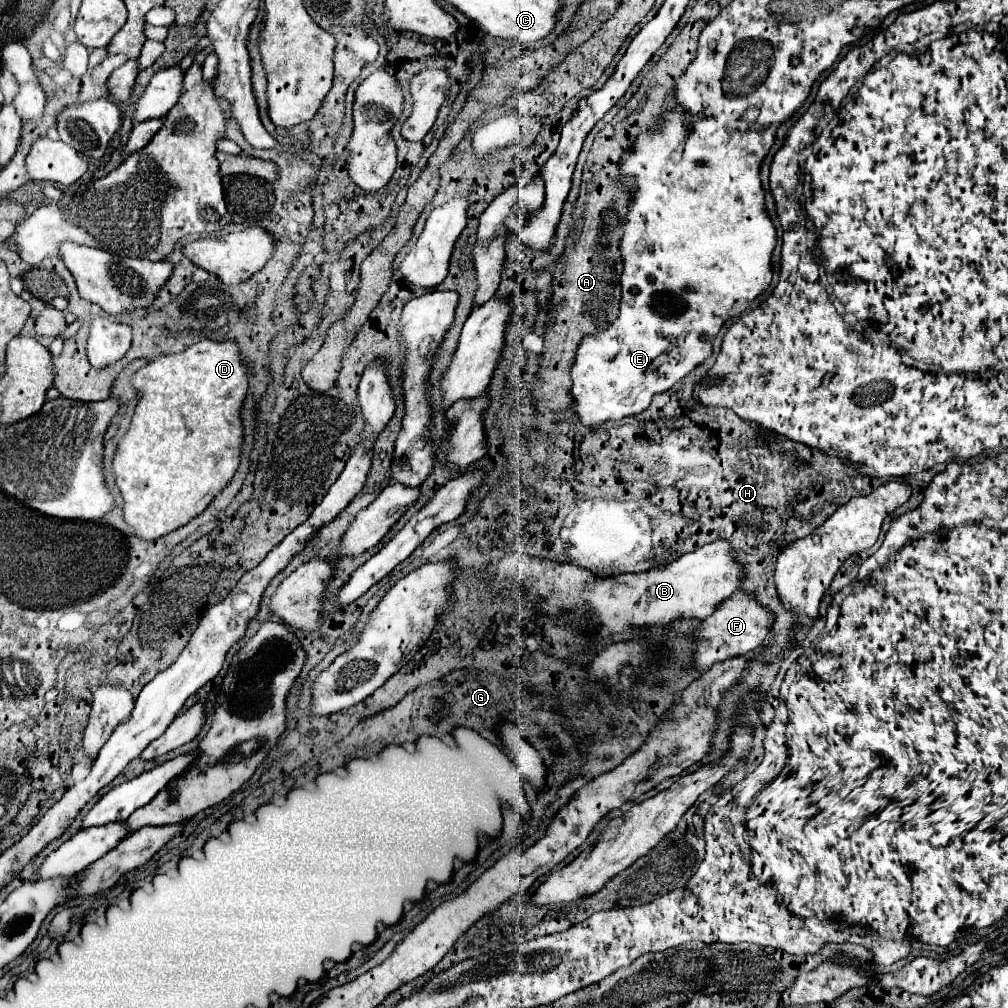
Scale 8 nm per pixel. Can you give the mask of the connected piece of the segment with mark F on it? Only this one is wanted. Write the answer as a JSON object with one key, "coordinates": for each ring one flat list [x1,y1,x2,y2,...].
{"coordinates":[[736,593,726,603,722,603,694,633,696,667,706,671,718,661,732,659,750,649,756,649,758,645,762,645,762,641,770,633,774,621,776,621,776,615,772,615,772,611,768,611,768,607,764,607,762,603,756,603,756,599,752,599,752,595]]}

